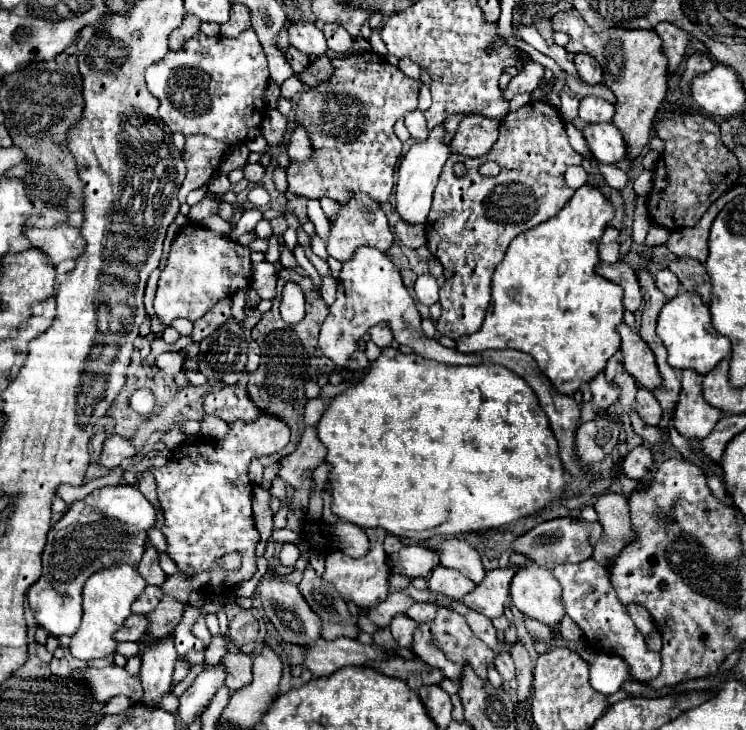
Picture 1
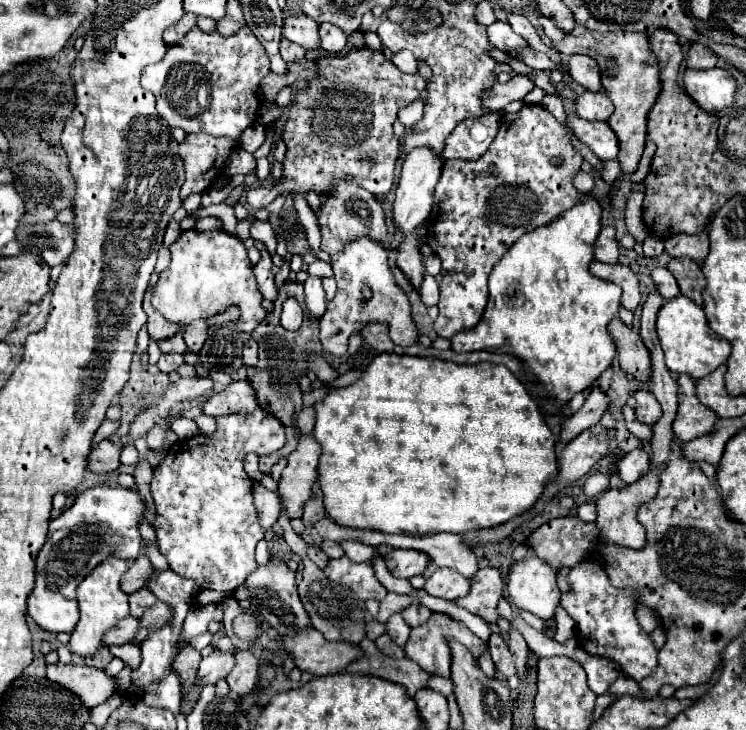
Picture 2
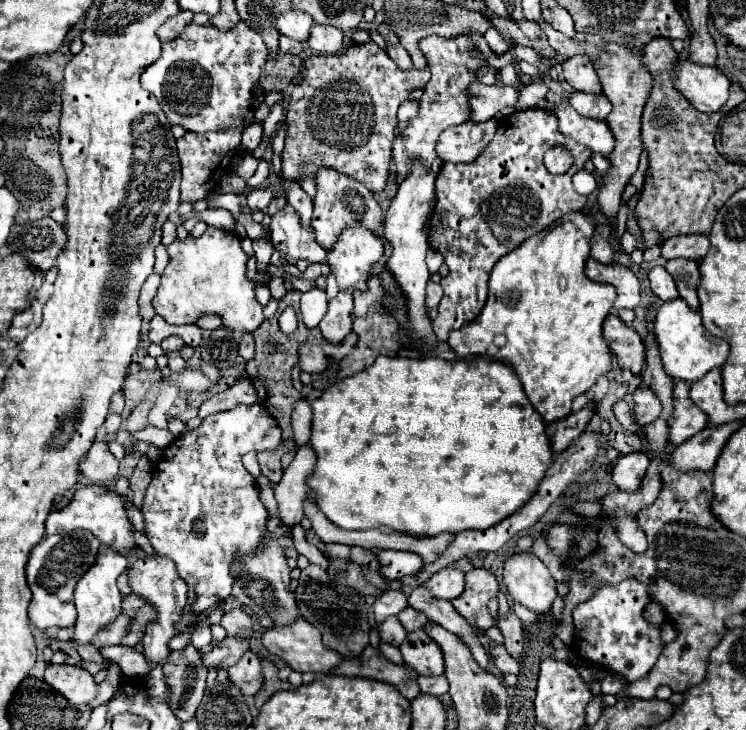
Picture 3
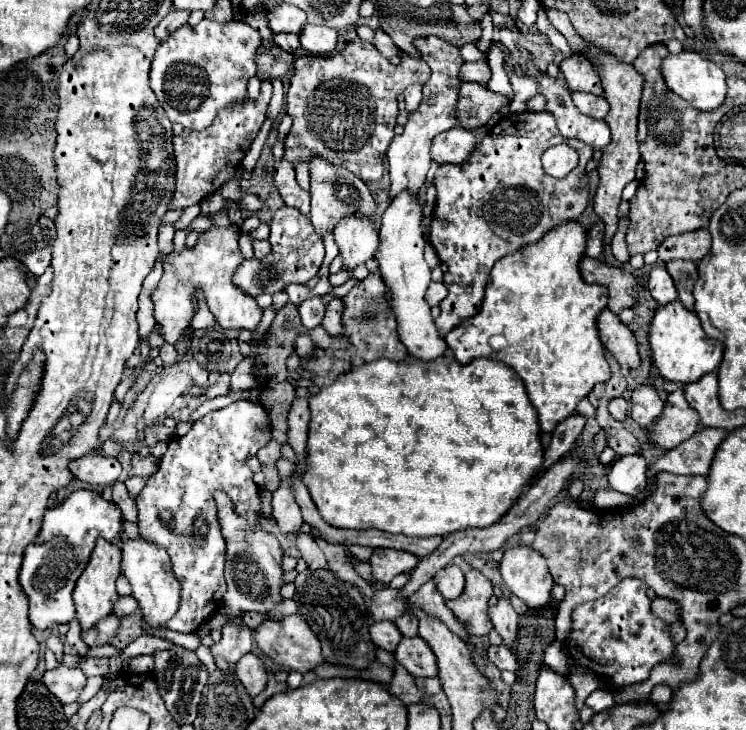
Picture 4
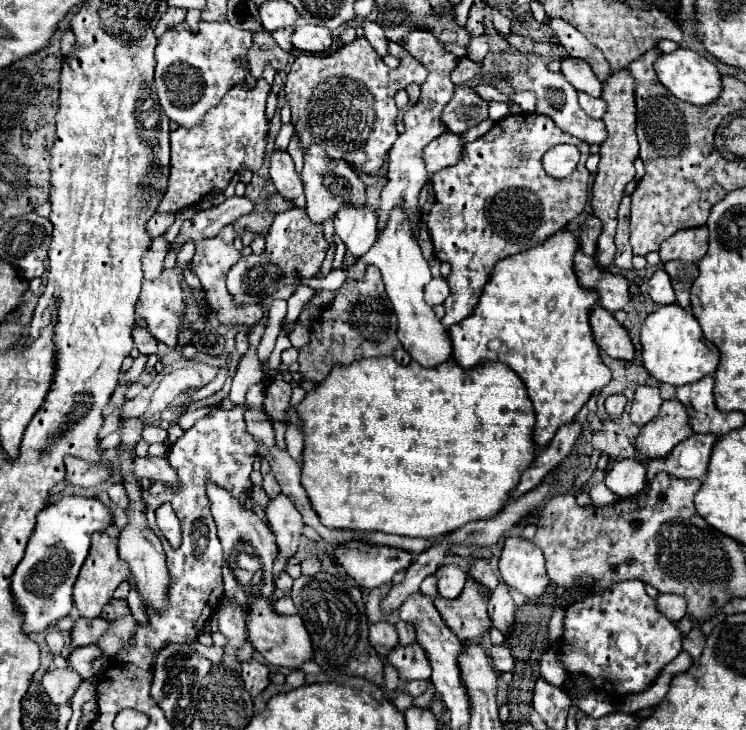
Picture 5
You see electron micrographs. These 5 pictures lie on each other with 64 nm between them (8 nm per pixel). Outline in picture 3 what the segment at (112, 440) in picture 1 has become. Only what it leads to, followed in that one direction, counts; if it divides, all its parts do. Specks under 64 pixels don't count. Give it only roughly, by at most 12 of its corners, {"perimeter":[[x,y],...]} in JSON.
{"perimeter":[[94,442],[80,474],[90,484],[118,476],[106,442]]}

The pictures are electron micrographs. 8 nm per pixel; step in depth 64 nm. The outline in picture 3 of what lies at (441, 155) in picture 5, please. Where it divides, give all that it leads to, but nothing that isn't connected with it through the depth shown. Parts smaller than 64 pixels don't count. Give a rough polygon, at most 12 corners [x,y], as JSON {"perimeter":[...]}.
{"perimeter":[[466,120],[440,134],[440,160],[472,162],[496,134],[496,120]]}

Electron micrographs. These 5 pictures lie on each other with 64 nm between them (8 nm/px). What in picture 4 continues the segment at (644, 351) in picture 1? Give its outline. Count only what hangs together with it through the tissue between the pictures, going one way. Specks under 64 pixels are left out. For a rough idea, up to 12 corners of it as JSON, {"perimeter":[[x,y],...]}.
{"perimeter":[[614,312],[598,316],[600,342],[618,364],[640,364],[638,342]]}

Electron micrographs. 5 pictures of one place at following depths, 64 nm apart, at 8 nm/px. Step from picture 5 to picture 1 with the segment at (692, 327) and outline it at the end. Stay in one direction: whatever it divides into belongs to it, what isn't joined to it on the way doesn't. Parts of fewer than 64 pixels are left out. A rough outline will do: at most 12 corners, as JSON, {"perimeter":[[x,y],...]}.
{"perimeter":[[682,290],[658,316],[668,364],[704,376],[730,358],[698,294]]}

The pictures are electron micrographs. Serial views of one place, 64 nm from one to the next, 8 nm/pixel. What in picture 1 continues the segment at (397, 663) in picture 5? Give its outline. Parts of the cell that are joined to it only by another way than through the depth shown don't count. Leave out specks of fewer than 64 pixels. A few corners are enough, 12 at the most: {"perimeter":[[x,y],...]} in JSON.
{"perimeter":[[460,614],[418,624],[414,656],[450,680],[486,678],[494,652]]}

